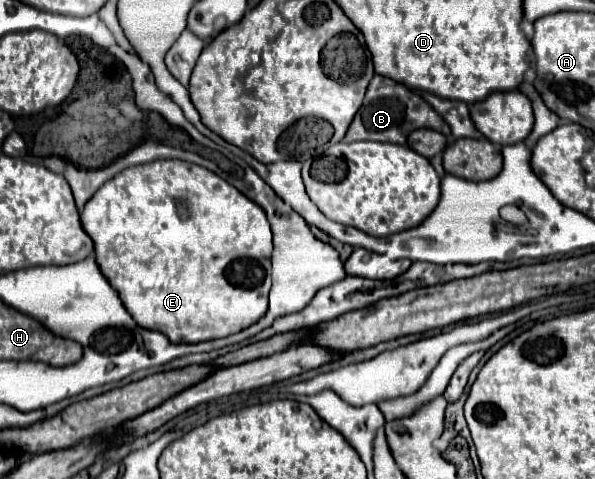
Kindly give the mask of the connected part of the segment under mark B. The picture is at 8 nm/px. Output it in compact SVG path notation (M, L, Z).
M374 76L366 96L364 96L364 104L360 106L360 110L356 112L356 118L352 120L344 142L356 142L356 140L378 140L378 142L392 142L392 144L406 144L406 138L412 130L418 128L432 128L440 134L444 134L450 142L452 132L450 126L442 120L440 114L436 114L432 110L430 104L426 104L418 94L414 94L410 88L406 88L400 82L394 82L392 78L386 76Z

